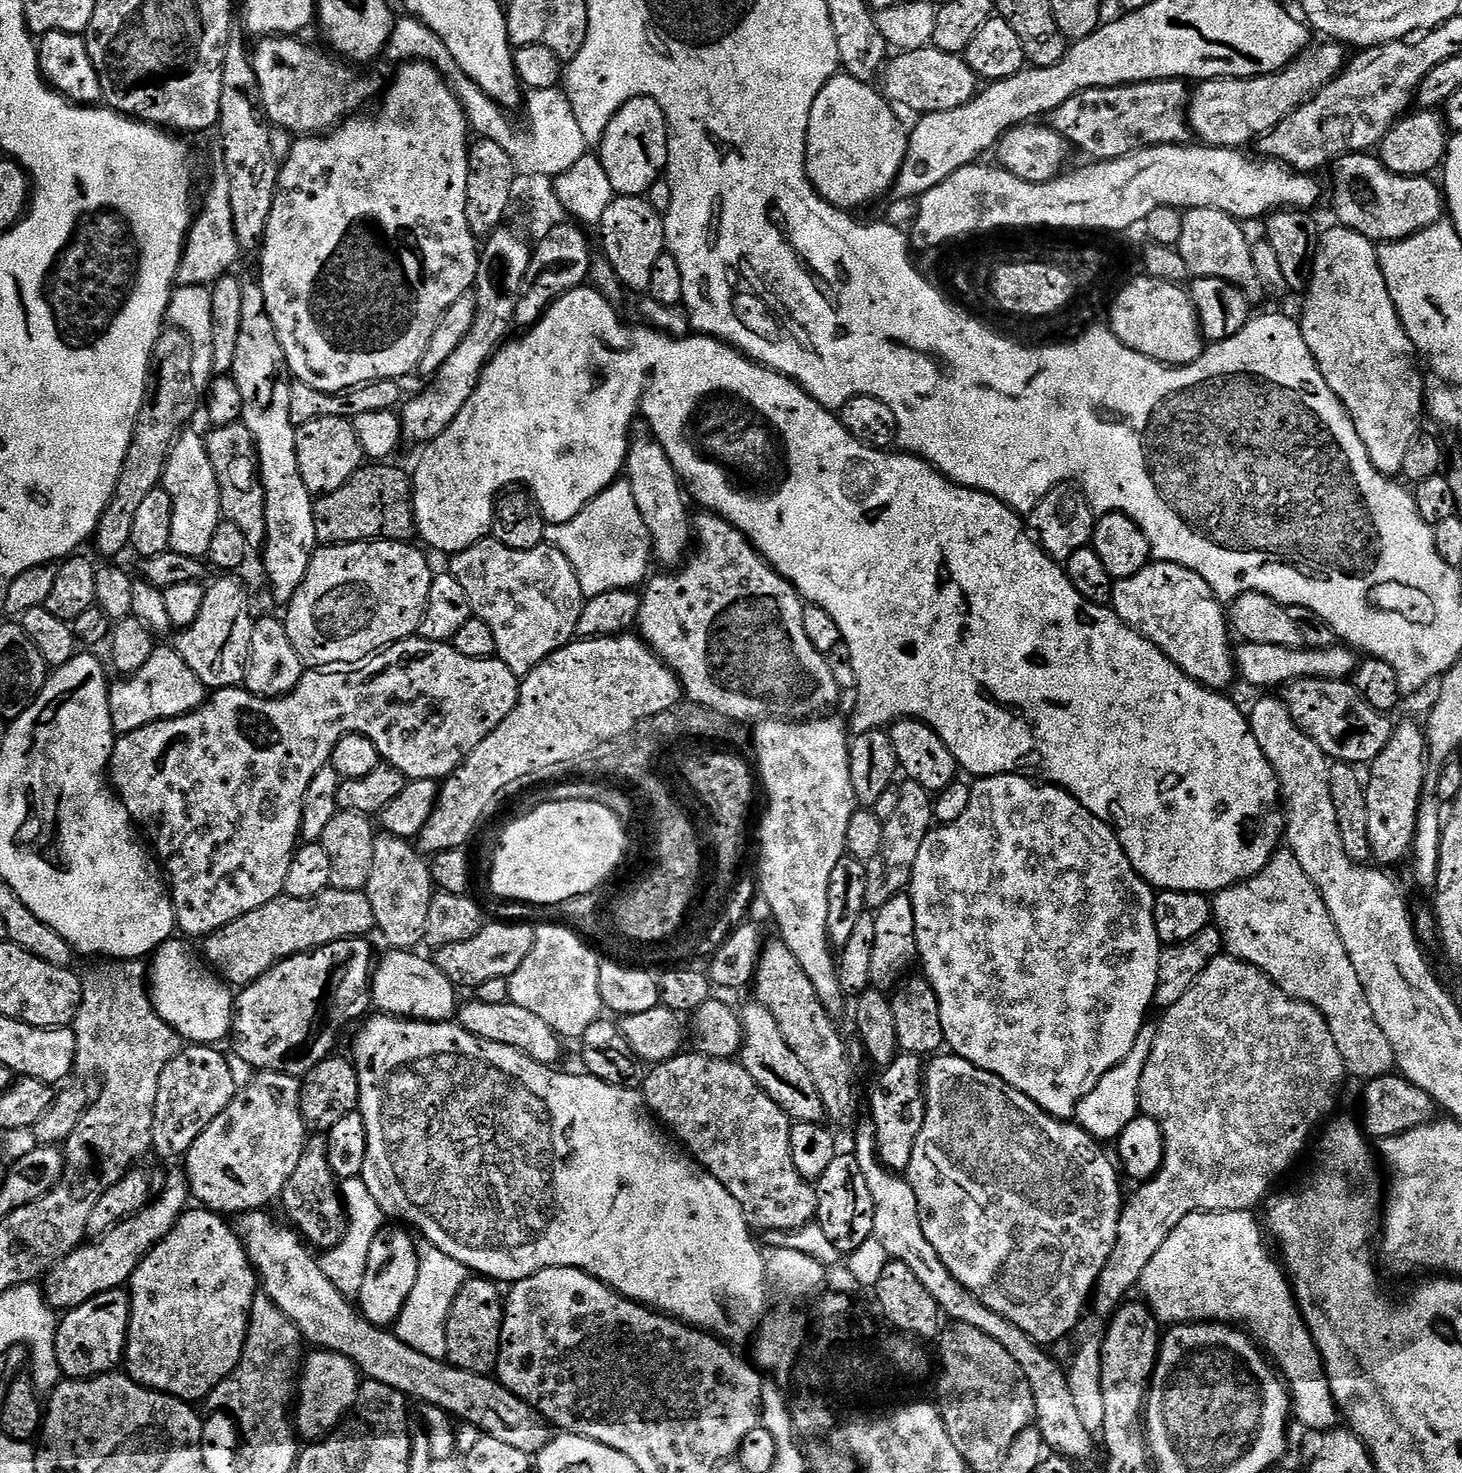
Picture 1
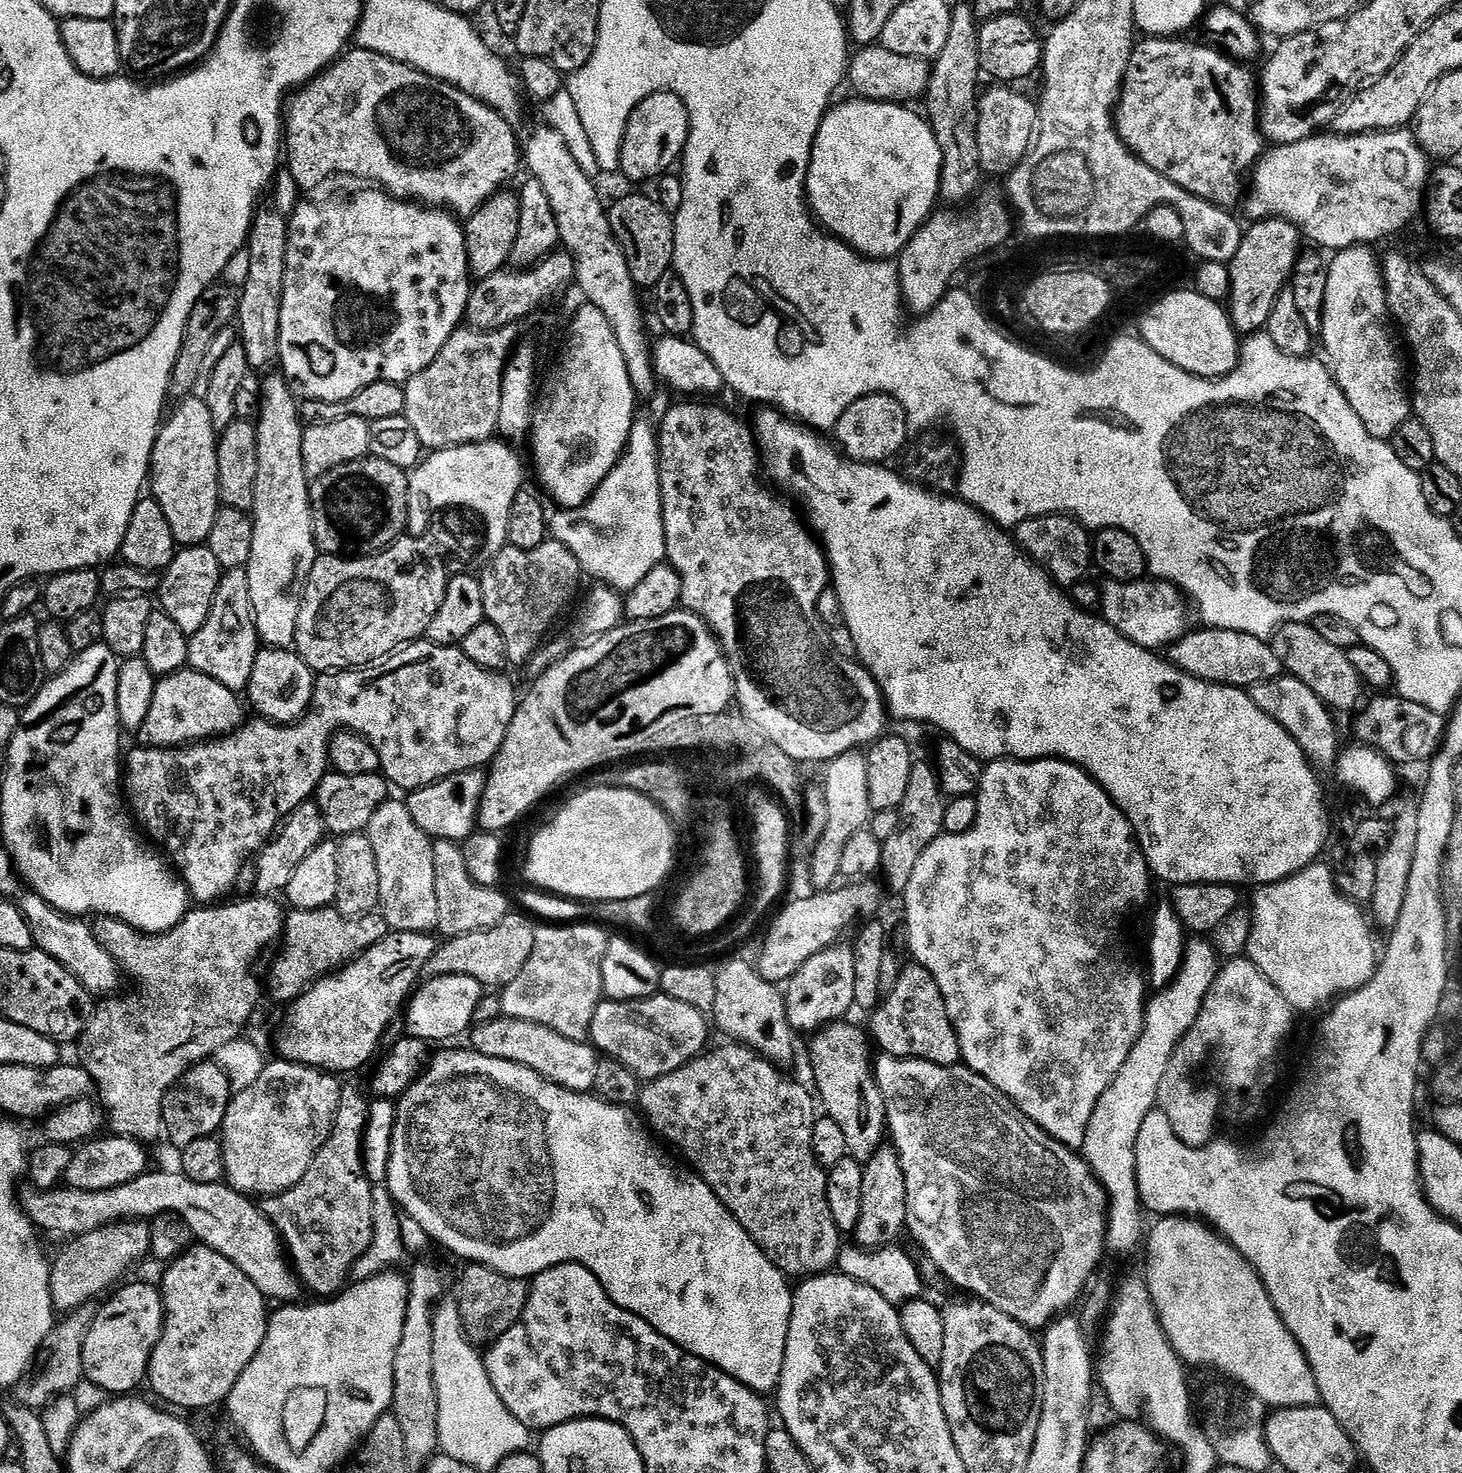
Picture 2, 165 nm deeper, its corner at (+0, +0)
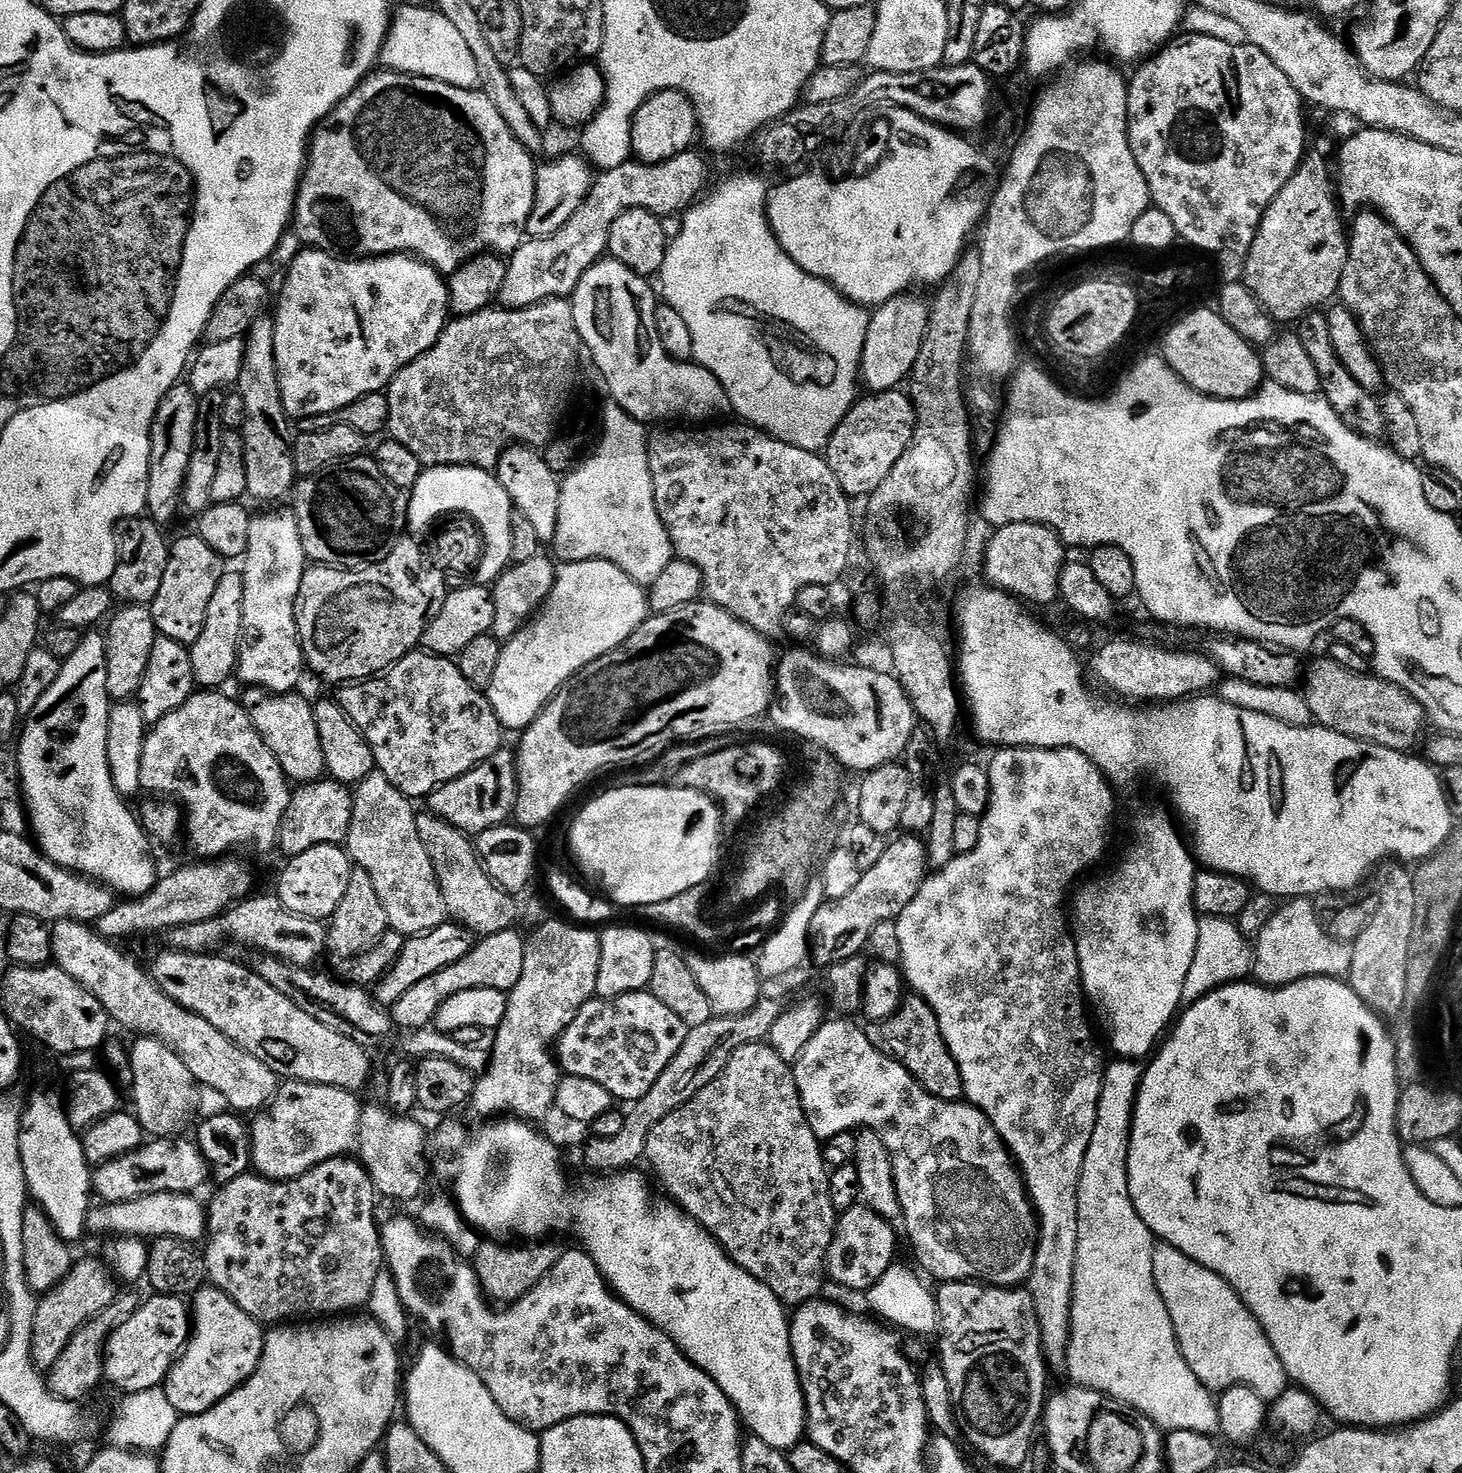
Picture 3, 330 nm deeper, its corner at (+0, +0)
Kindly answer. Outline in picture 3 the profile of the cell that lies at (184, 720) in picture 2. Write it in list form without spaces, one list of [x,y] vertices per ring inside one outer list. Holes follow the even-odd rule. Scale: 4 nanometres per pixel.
[[[197,690],[174,712],[151,725],[142,750],[141,789],[179,802],[186,809],[186,840],[200,858],[224,858],[235,848],[268,852],[277,847],[282,818],[292,802],[293,785],[278,758],[266,746],[262,734],[250,722],[239,699],[231,700],[220,690]]]

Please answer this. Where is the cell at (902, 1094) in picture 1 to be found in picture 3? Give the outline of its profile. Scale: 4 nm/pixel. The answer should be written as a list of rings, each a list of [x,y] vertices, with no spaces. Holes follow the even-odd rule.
[[[858,1203],[850,1210],[839,1213],[836,1221],[836,1233],[832,1239],[832,1245],[828,1251],[828,1271],[827,1275],[836,1284],[841,1284],[844,1288],[853,1288],[860,1294],[867,1293],[870,1286],[874,1286],[874,1282],[878,1282],[878,1278],[882,1278],[882,1274],[886,1274],[886,1270],[897,1259],[896,1256],[896,1232],[893,1221],[882,1218],[882,1214],[878,1214],[874,1210],[867,1208],[865,1204]]]

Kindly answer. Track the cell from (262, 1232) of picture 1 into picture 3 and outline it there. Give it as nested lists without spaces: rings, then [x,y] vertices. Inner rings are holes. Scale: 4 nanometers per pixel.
[[[150,1194],[137,1200],[127,1200],[121,1204],[97,1203],[88,1213],[89,1233],[97,1232],[107,1238],[134,1236],[137,1238],[172,1237],[175,1240],[200,1242],[208,1230],[208,1213],[192,1194]]]

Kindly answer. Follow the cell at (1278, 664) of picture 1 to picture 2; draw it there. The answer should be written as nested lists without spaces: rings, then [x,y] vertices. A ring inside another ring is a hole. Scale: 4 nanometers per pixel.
[[[1211,626],[1203,630],[1205,632],[1189,631],[1188,635],[1181,636],[1171,645],[1171,663],[1186,674],[1208,684],[1225,684],[1231,688],[1245,690],[1250,690],[1254,685],[1267,680],[1276,679],[1276,652],[1261,637]]]

